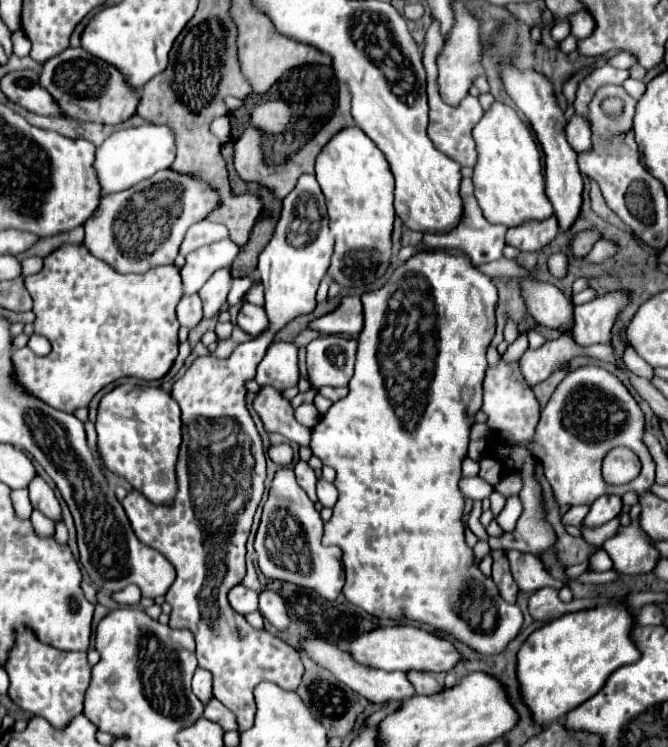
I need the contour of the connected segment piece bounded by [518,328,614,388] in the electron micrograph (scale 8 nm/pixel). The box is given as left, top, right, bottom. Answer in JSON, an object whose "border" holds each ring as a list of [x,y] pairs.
{"border":[[[562,328],[560,338],[546,342],[542,348],[538,350],[526,350],[520,356],[520,372],[524,376],[524,382],[534,388],[536,384],[544,382],[546,378],[552,376],[552,372],[566,360],[574,358],[574,356],[594,356],[606,362],[614,360],[614,352],[610,346],[606,344],[596,344],[590,348],[580,348],[574,344],[574,340],[568,334],[568,328]]]}

